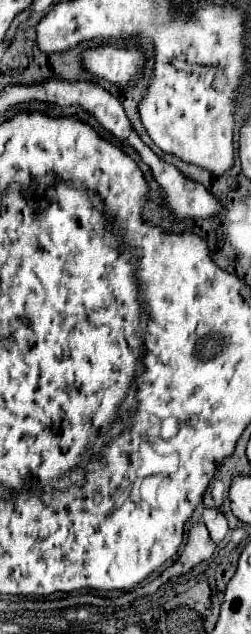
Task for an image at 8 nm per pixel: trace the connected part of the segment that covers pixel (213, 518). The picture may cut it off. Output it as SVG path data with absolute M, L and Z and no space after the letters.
M208 508L204 510L204 516L202 516L208 532L210 532L210 538L220 544L224 540L224 536L228 534L228 524L226 524L226 518L216 510L216 508Z

